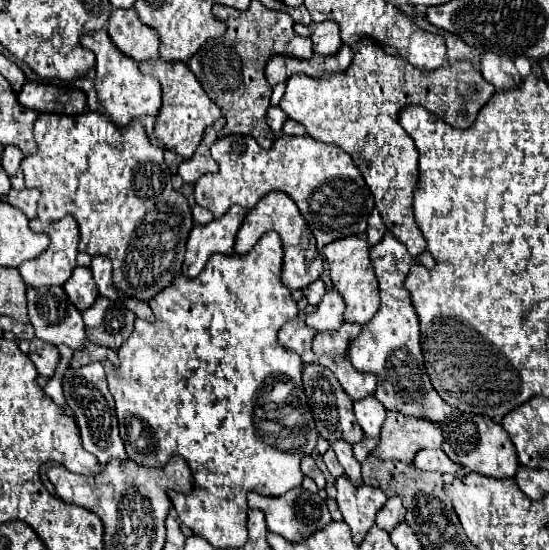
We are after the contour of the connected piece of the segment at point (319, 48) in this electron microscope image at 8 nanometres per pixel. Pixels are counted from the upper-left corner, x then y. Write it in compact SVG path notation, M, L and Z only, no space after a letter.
M312 22L310 26L304 24L296 24L294 26L296 34L306 36L312 40L314 44L314 54L320 56L332 56L340 50L342 40L340 40L340 32L338 32L338 24L336 22Z

